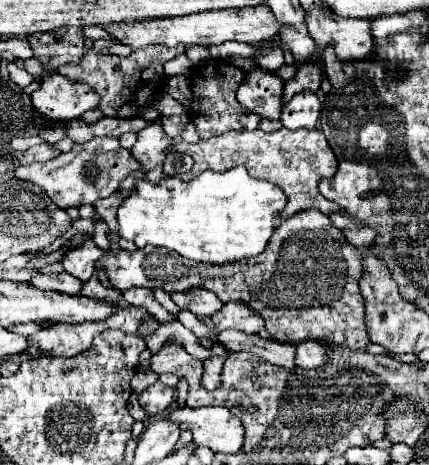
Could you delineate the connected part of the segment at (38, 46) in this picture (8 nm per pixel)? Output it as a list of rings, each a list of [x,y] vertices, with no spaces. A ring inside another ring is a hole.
[[[69,26],[65,30],[45,32],[45,34],[33,34],[27,38],[31,44],[31,50],[35,58],[43,64],[43,76],[57,72],[61,64],[79,62],[79,58],[85,52],[85,38],[83,28]]]

